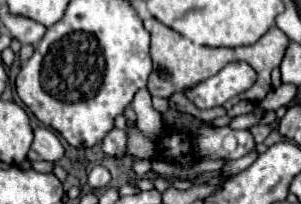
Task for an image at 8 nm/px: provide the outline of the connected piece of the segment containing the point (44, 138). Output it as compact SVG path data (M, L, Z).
M39 126L33 130L35 138L29 150L29 160L47 160L47 162L57 162L65 156L65 148L57 134L45 126Z

